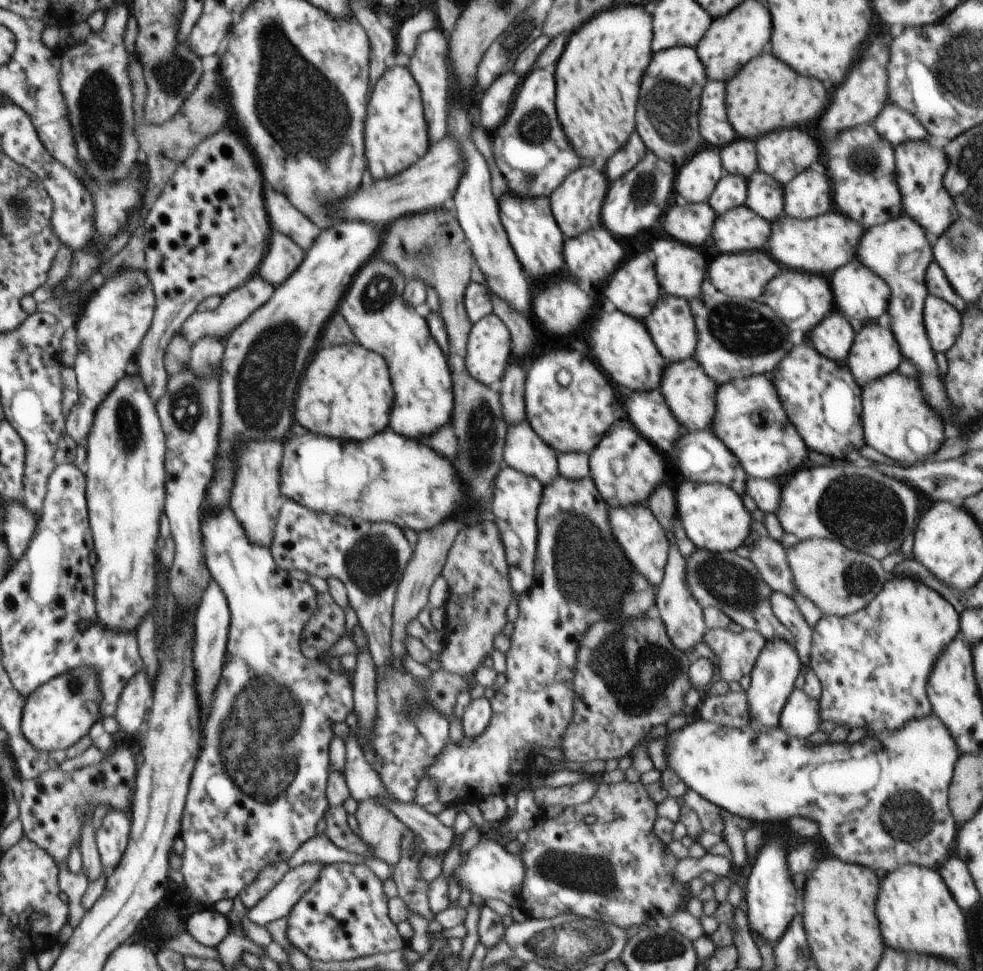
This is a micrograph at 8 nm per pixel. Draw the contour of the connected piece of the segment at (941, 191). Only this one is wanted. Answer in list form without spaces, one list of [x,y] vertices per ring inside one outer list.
[[[926,138],[918,142],[898,144],[895,150],[896,182],[902,194],[902,208],[912,220],[916,220],[926,233],[935,239],[946,232],[959,214],[952,196],[944,188],[944,174],[948,170],[948,158],[942,148],[932,146]]]

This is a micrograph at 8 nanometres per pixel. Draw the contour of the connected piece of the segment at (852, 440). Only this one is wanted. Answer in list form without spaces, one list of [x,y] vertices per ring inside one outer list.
[[[800,338],[768,376],[790,424],[800,432],[811,452],[816,450],[840,458],[844,452],[856,453],[866,446],[862,426],[862,388],[854,380],[848,364],[822,356],[805,338]]]

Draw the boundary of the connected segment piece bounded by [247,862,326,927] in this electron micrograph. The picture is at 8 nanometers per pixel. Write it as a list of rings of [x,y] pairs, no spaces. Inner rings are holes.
[[[312,862],[290,869],[269,894],[249,909],[247,916],[258,926],[265,926],[278,918],[287,917],[291,908],[312,888],[326,864]]]

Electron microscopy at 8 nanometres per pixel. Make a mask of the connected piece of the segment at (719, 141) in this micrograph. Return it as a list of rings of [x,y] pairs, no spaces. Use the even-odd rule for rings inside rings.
[[[710,80],[701,94],[700,134],[705,145],[721,149],[738,138],[726,112],[726,83]]]

